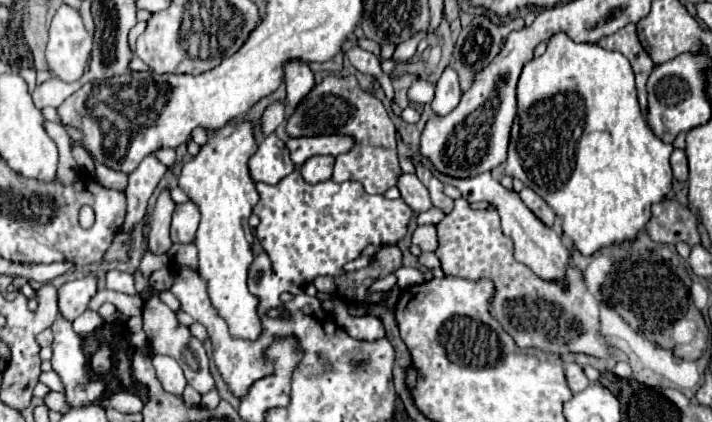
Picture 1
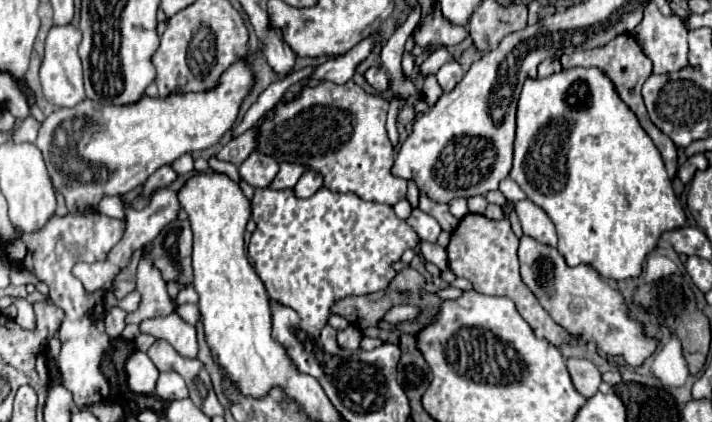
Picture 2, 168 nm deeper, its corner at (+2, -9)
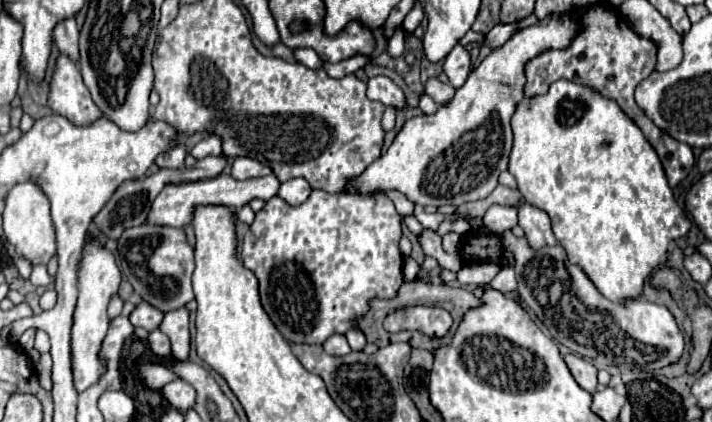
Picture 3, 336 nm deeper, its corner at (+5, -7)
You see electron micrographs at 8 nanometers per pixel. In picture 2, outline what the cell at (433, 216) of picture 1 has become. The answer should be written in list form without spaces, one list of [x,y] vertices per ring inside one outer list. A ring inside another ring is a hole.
[[[326,187],[318,189],[318,191],[316,191],[312,197],[308,197],[308,199],[298,199],[298,197],[294,197],[294,193],[292,193],[290,189],[286,189],[286,191],[256,189],[254,199],[252,199],[252,219],[256,221],[256,231],[254,231],[252,237],[250,237],[248,255],[250,255],[252,263],[254,263],[256,275],[258,275],[258,277],[264,281],[264,285],[266,285],[266,291],[268,291],[268,295],[270,295],[270,301],[294,309],[302,319],[306,319],[310,325],[314,325],[314,327],[318,327],[318,329],[322,329],[322,327],[328,323],[328,319],[330,319],[330,315],[332,315],[330,309],[332,309],[332,305],[334,305],[336,301],[340,301],[340,299],[344,299],[344,297],[348,297],[348,295],[368,295],[368,293],[384,291],[384,289],[390,285],[390,281],[394,279],[394,275],[396,275],[392,263],[400,261],[400,255],[402,255],[406,249],[414,249],[416,243],[418,243],[416,231],[414,231],[406,221],[398,219],[396,213],[394,213],[394,209],[392,209],[390,205],[362,201],[362,199],[356,197],[354,193],[332,193],[332,191],[328,191]]]

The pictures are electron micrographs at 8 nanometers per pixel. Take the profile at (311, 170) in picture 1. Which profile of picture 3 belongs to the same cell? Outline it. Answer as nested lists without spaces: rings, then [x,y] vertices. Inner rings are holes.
[[[291,179],[283,183],[279,189],[279,197],[283,197],[289,205],[303,203],[309,197],[309,193],[311,193],[311,187],[305,179]]]

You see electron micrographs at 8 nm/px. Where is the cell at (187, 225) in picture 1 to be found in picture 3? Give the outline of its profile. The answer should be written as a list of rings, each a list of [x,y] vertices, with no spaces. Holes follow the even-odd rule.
[[[139,225],[129,227],[119,237],[117,257],[121,271],[131,281],[135,291],[161,309],[163,313],[183,307],[193,299],[191,289],[191,273],[193,273],[193,247],[187,241],[187,233],[183,229],[167,227],[167,225]]]

